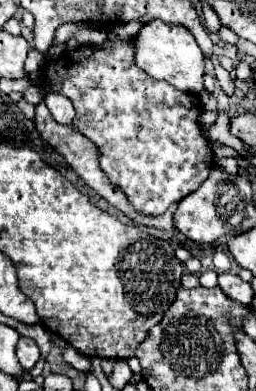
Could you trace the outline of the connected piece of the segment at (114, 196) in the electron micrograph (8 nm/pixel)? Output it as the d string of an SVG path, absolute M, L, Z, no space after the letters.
M40 102L40 104L36 106L36 120L34 120L34 124L36 124L38 134L40 134L56 152L60 152L60 154L64 156L64 160L70 164L70 168L76 170L76 174L78 174L96 194L100 194L108 204L112 204L114 208L118 208L124 216L128 216L128 218L134 220L136 224L150 226L150 228L158 228L158 230L174 230L173 214L177 209L177 203L173 204L166 211L166 214L162 214L162 216L146 216L146 214L136 212L136 210L132 208L132 204L128 202L126 194L124 194L120 188L116 188L114 184L110 184L110 180L108 180L106 174L102 172L102 168L100 168L100 164L98 164L96 146L92 146L92 142L88 142L88 138L84 138L74 126L62 126L62 124L54 122L54 118L52 118L52 114L50 114L50 110L46 108L44 102Z

